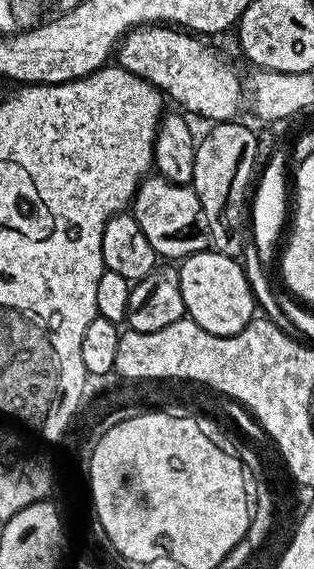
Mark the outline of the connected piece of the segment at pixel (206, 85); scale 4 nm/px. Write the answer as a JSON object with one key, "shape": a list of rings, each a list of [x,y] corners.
{"shape":[[[174,25],[134,27],[119,40],[117,63],[129,73],[149,80],[170,102],[180,103],[184,112],[192,111],[210,121],[231,121],[245,103],[245,83],[239,80],[234,65],[207,43]]]}

